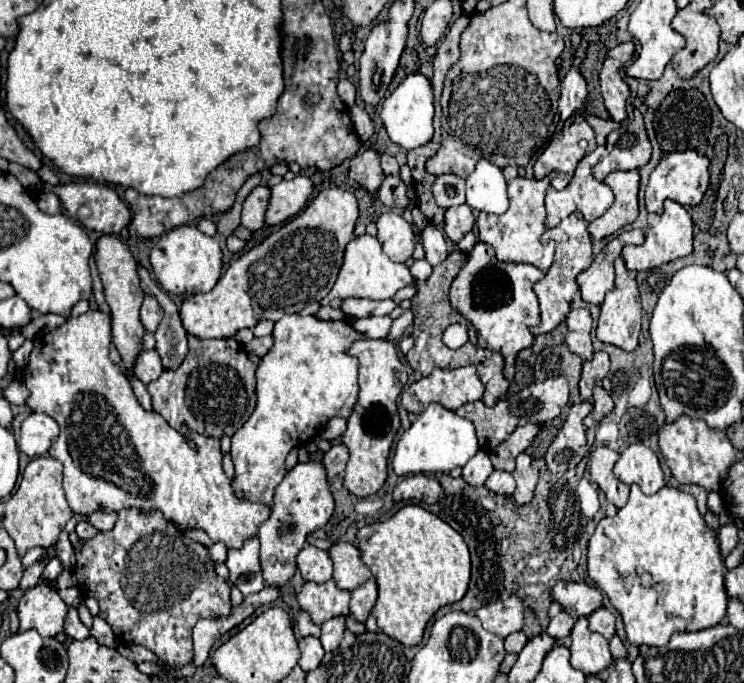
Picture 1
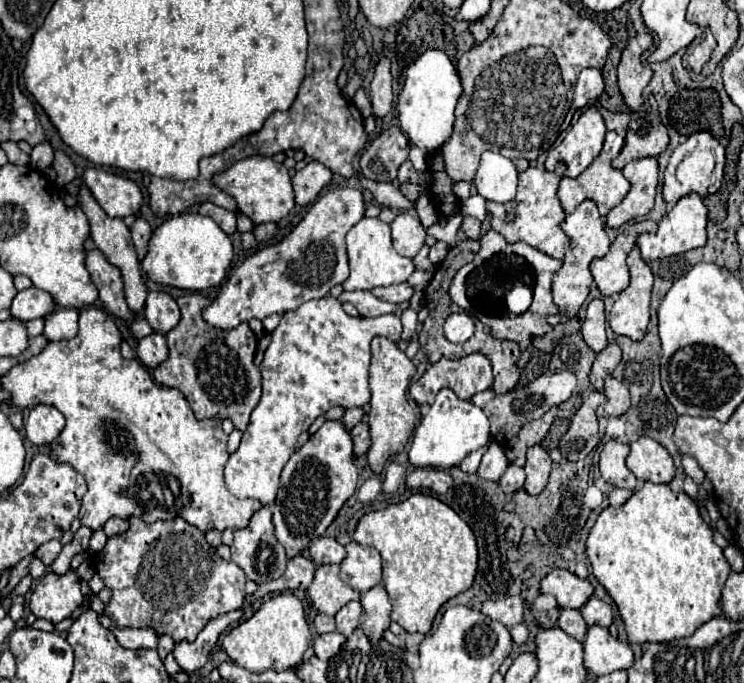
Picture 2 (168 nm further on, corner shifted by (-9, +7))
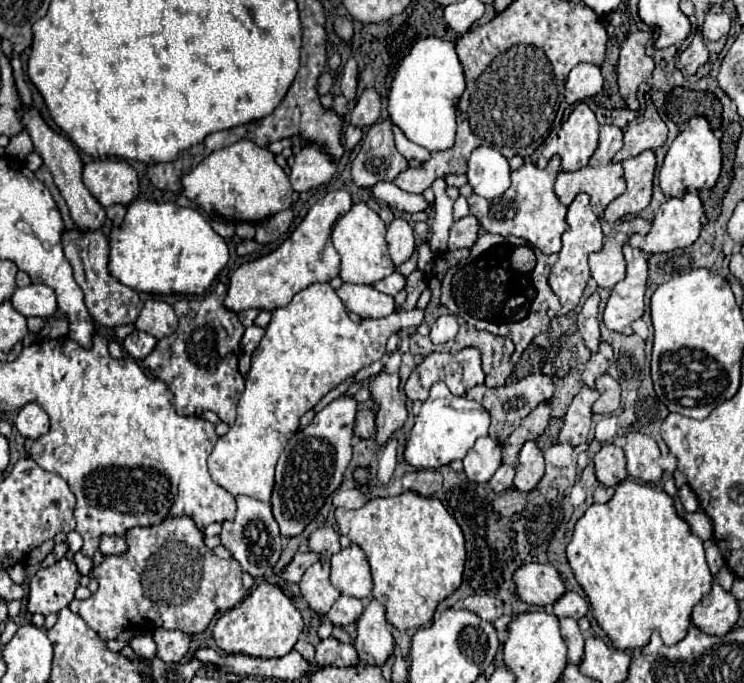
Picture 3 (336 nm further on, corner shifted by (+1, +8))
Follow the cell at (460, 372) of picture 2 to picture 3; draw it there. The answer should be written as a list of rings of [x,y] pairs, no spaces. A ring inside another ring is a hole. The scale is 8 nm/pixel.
[[[466,347],[466,349],[462,349],[462,351],[454,353],[454,355],[452,355],[452,353],[432,353],[432,355],[428,355],[428,357],[412,371],[412,375],[408,377],[408,381],[406,381],[406,385],[404,385],[404,393],[406,393],[406,397],[412,399],[412,401],[414,401],[414,399],[424,401],[424,399],[428,397],[430,387],[432,387],[434,383],[438,383],[438,381],[446,383],[448,389],[450,389],[454,395],[464,395],[468,389],[480,385],[480,383],[484,381],[484,371],[482,371],[482,367],[480,367],[480,351],[474,349],[474,347]]]

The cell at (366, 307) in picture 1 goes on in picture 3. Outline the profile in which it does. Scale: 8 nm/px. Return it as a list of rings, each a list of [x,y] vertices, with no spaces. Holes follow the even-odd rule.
[[[392,273],[392,275],[388,275],[388,277],[384,277],[384,279],[380,279],[378,283],[374,283],[374,287],[380,291],[380,293],[386,293],[386,295],[396,295],[398,291],[402,291],[404,289],[404,285],[406,285],[406,279],[400,275],[400,273]]]

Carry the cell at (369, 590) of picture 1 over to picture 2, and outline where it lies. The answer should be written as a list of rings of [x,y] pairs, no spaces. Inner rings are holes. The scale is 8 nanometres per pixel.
[[[374,586],[372,590],[364,592],[362,598],[362,630],[370,638],[370,642],[380,642],[384,630],[390,626],[390,614],[392,614],[392,602],[384,590],[384,586]]]

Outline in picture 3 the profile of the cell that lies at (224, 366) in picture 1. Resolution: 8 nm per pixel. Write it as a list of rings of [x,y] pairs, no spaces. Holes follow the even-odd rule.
[[[218,283],[208,297],[182,297],[176,301],[174,311],[180,319],[178,329],[160,339],[156,349],[142,363],[154,379],[164,381],[172,389],[176,413],[192,417],[214,411],[224,423],[232,425],[238,399],[244,391],[244,375],[238,371],[244,325],[238,321],[236,313],[224,309],[224,295],[226,285]]]

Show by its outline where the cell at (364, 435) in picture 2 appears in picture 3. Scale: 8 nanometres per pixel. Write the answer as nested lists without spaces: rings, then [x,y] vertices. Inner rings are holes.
[[[362,409],[356,413],[356,423],[354,423],[354,435],[358,439],[368,439],[374,437],[376,423],[374,423],[374,409]]]

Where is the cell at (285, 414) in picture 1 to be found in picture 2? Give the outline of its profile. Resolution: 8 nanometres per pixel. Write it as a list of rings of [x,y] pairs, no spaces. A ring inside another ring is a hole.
[[[330,294],[286,312],[278,328],[270,334],[270,346],[260,364],[262,398],[252,410],[238,450],[230,454],[224,468],[228,490],[236,498],[254,498],[262,504],[272,504],[278,492],[280,472],[294,454],[298,436],[334,406],[366,406],[370,402],[370,342],[376,336],[386,336],[398,344],[400,334],[400,316],[352,318],[344,312],[338,298]]]

